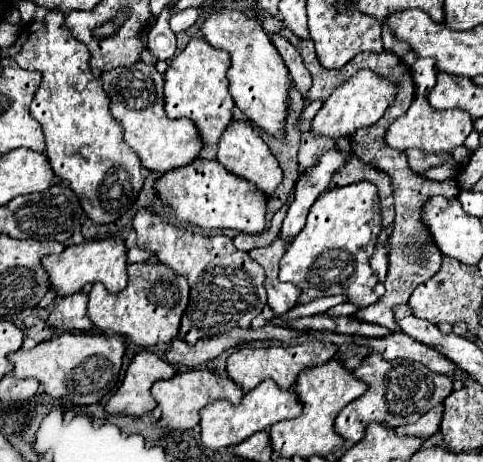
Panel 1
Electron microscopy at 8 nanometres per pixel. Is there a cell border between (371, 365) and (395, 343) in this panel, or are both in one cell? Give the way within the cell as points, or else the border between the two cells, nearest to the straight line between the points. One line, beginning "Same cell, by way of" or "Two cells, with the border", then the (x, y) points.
Two cells, with the border (371, 351), (380, 353), (386, 360), (408, 359), (411, 361), (421, 362), (430, 370), (433, 370), (438, 374), (448, 375), (453, 380)

